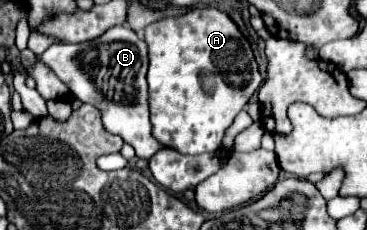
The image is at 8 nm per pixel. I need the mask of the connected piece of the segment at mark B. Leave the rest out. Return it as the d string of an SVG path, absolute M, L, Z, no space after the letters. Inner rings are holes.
M113 26L91 42L51 44L37 58L69 86L75 98L93 104L99 110L103 128L131 144L137 158L149 160L163 148L163 144L153 136L149 120L149 90L145 80L147 44L135 32L127 30L127 26Z

